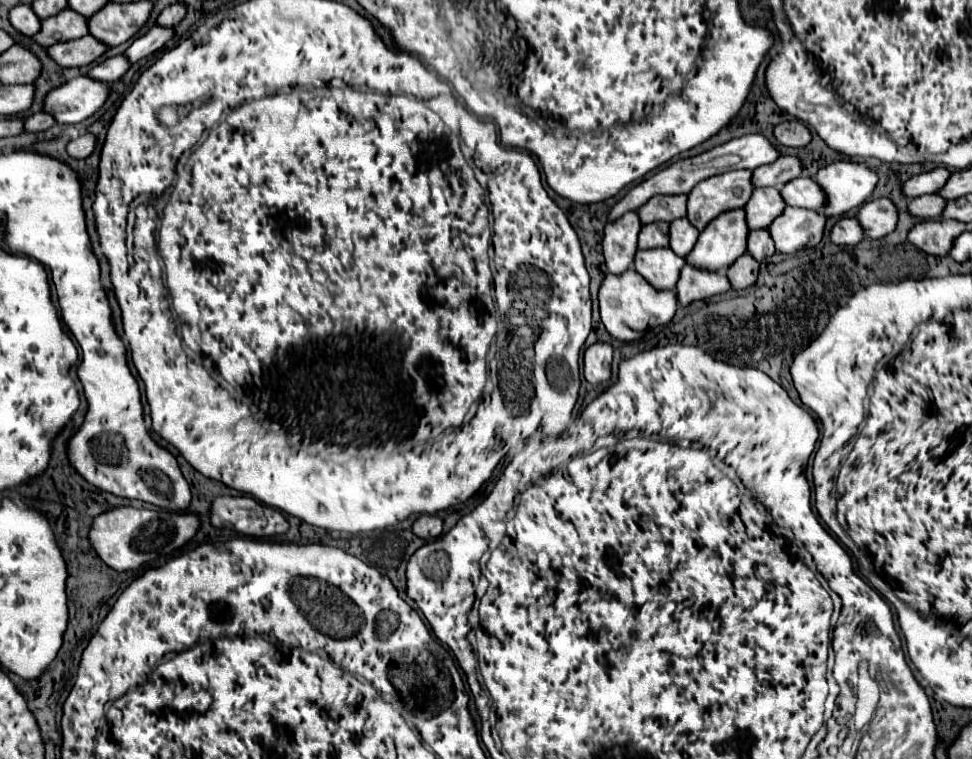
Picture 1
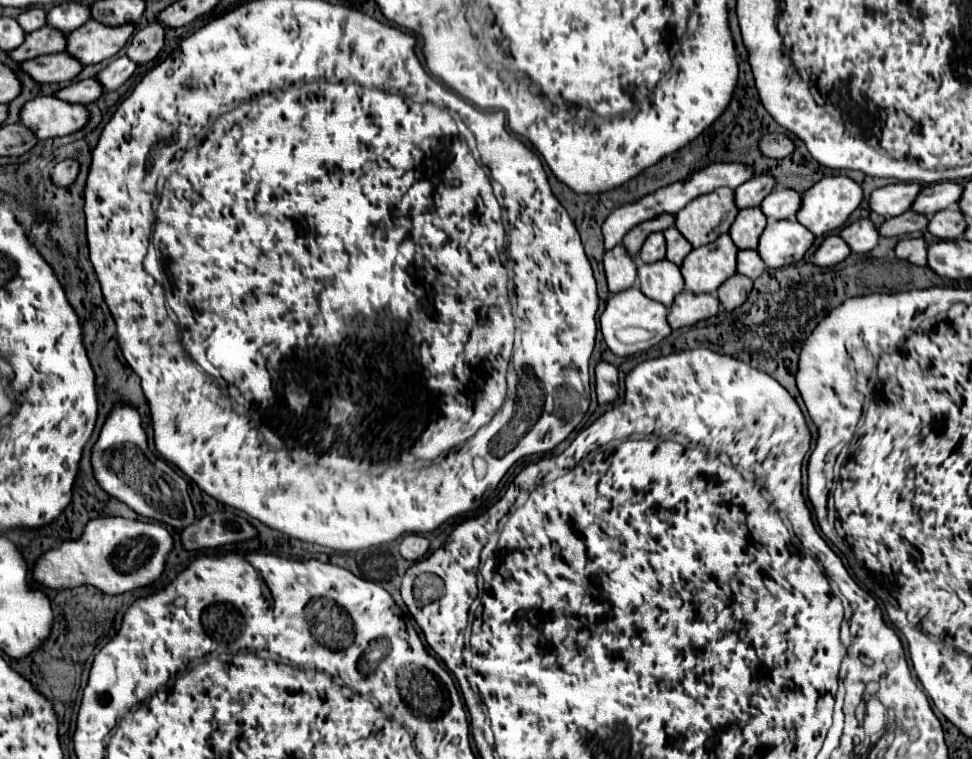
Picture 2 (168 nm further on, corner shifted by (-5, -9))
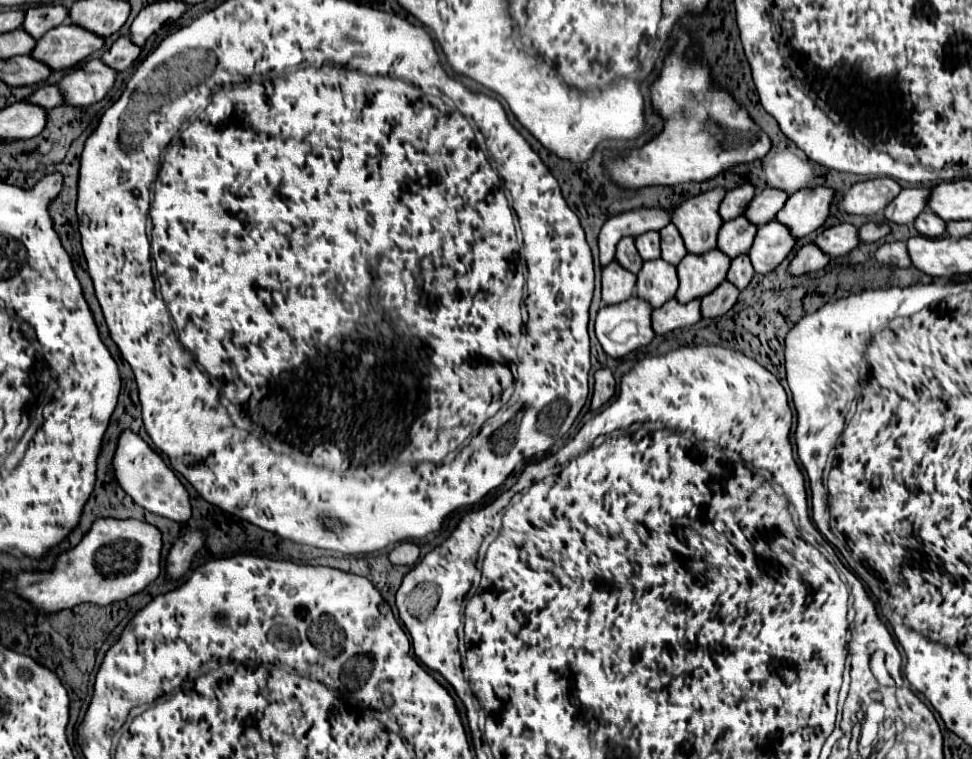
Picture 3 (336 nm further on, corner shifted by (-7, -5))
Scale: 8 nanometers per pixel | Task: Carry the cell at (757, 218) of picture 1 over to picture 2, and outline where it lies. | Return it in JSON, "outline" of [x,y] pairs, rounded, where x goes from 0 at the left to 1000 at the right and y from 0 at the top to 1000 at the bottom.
{"outline":[[[781,271],[766,274],[756,287],[750,308],[760,329],[769,329],[769,327],[779,324],[781,311],[787,303],[787,298],[789,298],[789,285],[785,282],[785,277]]]}

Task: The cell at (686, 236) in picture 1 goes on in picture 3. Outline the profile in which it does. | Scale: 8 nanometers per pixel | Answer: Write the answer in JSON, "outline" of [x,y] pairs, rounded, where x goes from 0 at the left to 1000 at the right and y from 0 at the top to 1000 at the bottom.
{"outline":[[[686,295],[684,300],[678,303],[678,308],[680,308],[680,340],[697,350],[697,345],[701,345],[703,337],[707,335],[697,300],[692,295]]]}

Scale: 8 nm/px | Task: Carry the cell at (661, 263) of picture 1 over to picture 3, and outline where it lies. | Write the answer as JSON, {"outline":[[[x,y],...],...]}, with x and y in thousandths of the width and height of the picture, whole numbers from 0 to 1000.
{"outline":[[[680,340],[666,343],[655,361],[653,379],[655,393],[668,398],[672,406],[678,406],[697,385],[697,356]]]}

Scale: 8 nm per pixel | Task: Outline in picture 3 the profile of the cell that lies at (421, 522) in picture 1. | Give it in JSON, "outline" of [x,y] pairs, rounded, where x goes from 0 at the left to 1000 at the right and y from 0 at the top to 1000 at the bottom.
{"outline":[[[413,714],[400,727],[400,738],[410,746],[425,746],[431,735],[431,719],[423,714]]]}

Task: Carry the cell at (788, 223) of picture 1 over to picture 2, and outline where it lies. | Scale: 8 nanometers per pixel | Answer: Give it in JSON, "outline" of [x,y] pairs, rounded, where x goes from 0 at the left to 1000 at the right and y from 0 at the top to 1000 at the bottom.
{"outline":[[[793,290],[783,308],[779,332],[789,353],[803,353],[822,345],[836,319],[838,308],[820,290]]]}

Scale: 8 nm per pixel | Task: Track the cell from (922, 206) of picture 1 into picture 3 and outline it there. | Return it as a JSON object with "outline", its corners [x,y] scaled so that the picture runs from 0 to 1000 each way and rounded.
{"outline":[[[892,292],[884,300],[882,311],[884,311],[884,319],[886,321],[894,321],[894,319],[902,319],[906,316],[908,311],[915,308],[915,295],[898,295],[898,292]]]}

